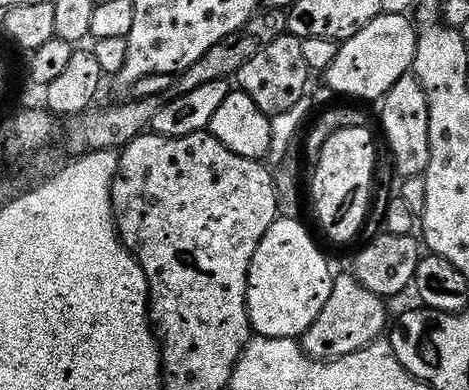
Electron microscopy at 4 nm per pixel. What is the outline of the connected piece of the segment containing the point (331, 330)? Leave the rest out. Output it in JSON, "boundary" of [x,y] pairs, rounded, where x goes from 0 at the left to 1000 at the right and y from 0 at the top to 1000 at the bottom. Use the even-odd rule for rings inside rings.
{"boundary":[[[723,700],[708,728],[708,759],[699,759],[699,779],[691,779],[691,800],[665,831],[644,864],[650,905],[672,926],[710,923],[751,903],[791,887],[825,854],[825,777],[804,754],[785,749],[776,728],[768,728],[753,700]]]}

